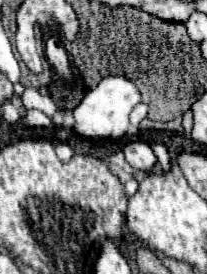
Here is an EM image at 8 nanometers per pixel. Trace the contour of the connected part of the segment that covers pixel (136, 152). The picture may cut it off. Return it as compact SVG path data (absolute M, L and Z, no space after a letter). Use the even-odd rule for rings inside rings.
M131 142L123 148L125 160L139 172L149 174L157 166L157 156L153 154L151 146L145 142Z

